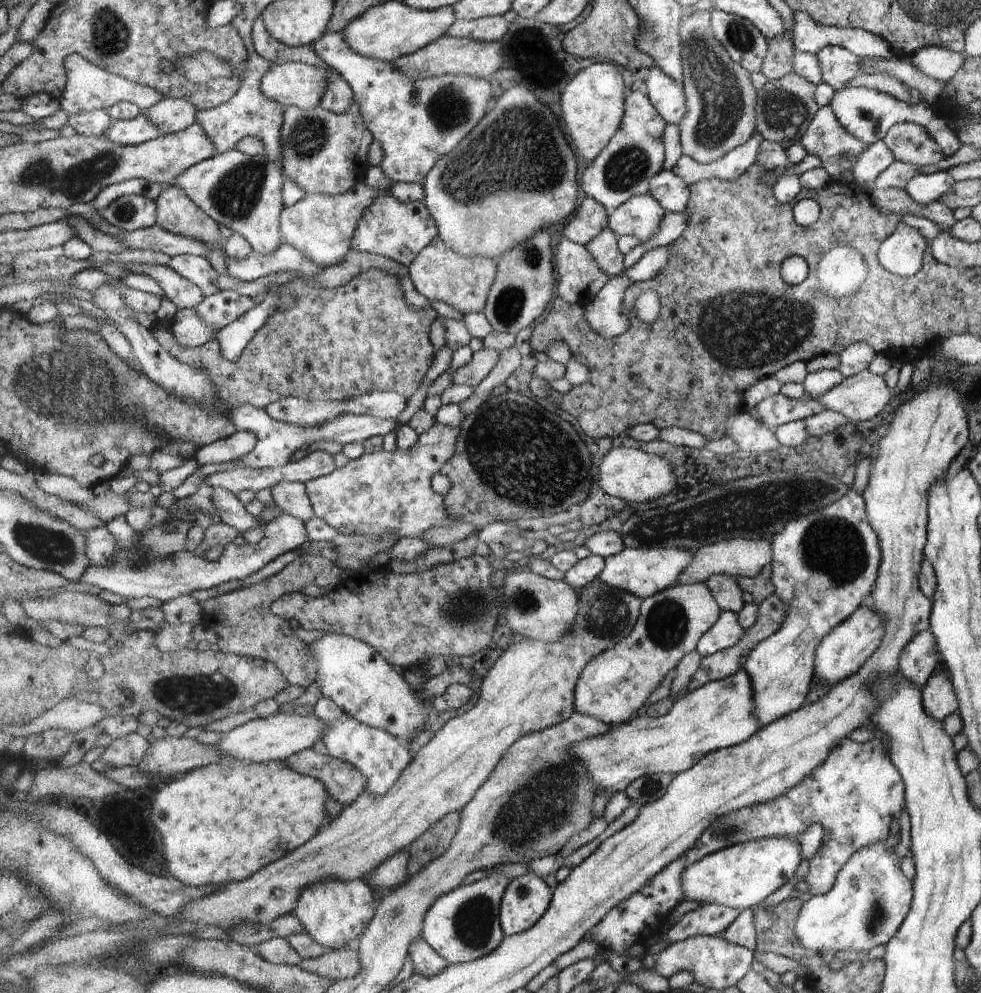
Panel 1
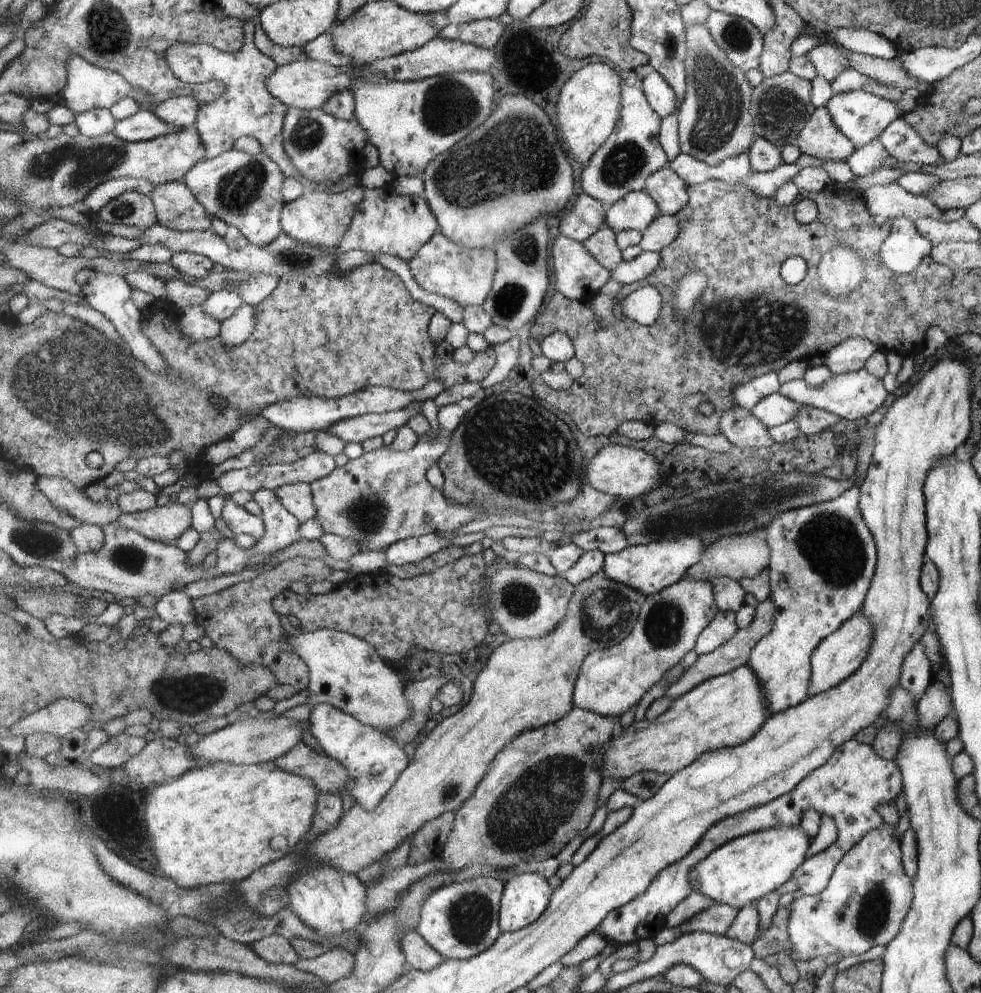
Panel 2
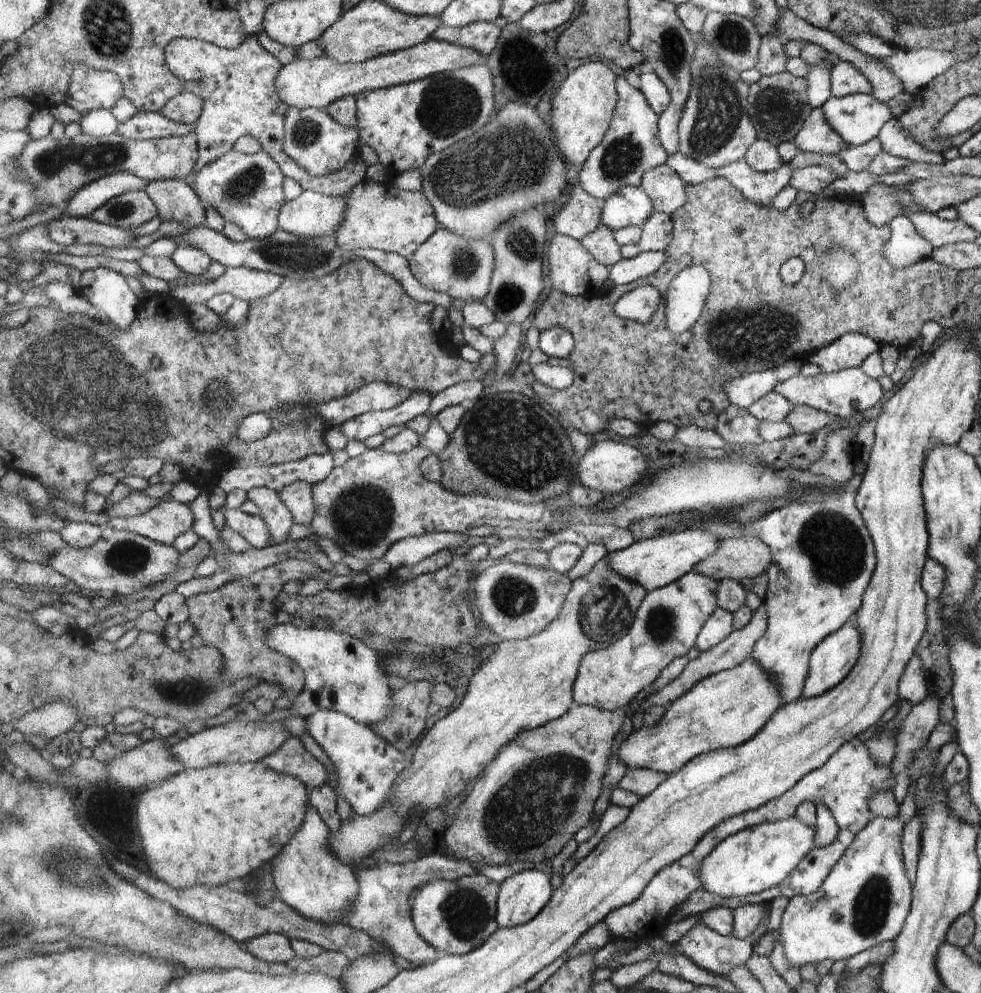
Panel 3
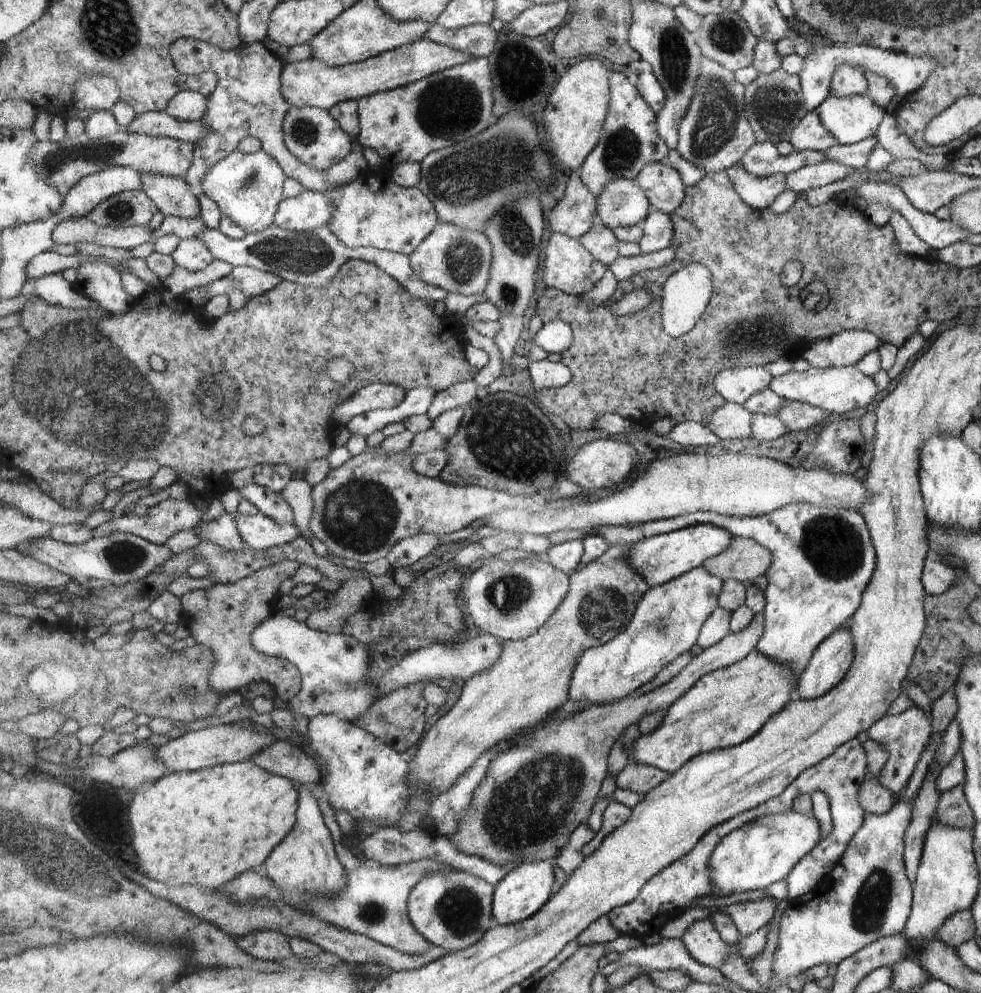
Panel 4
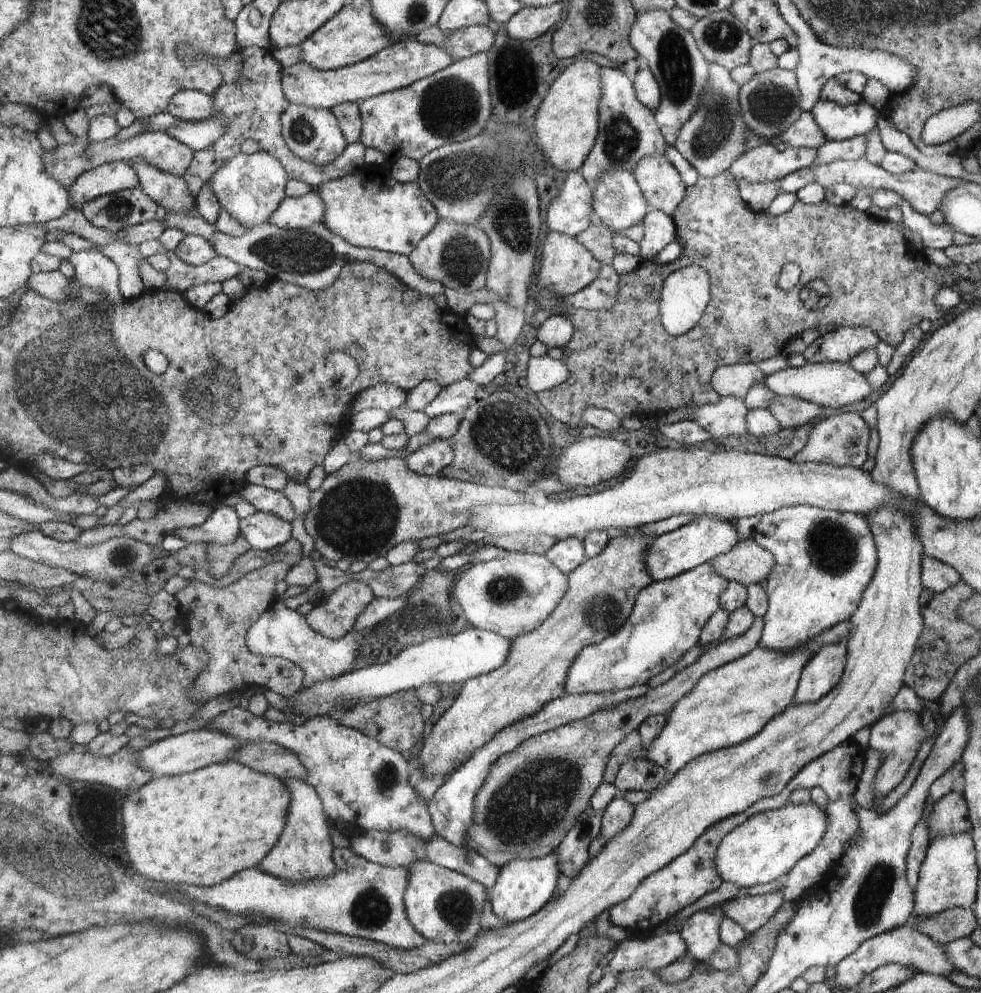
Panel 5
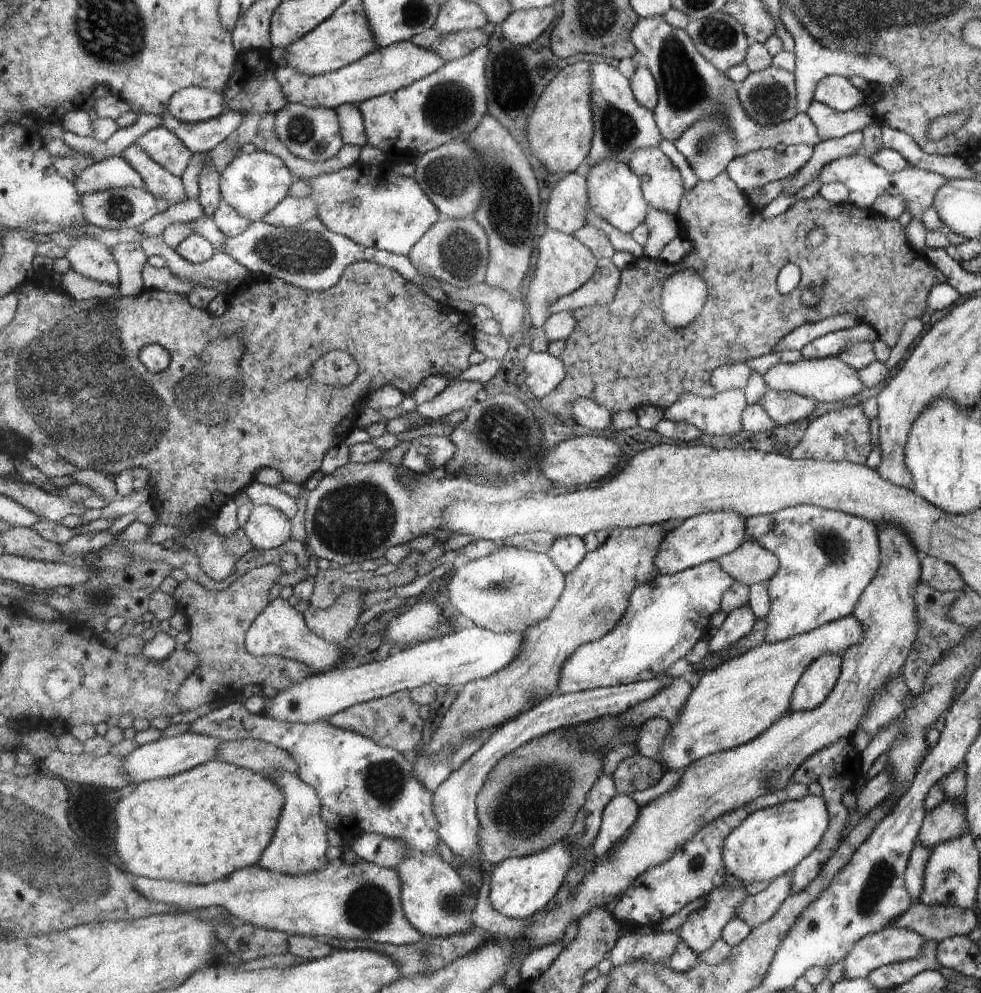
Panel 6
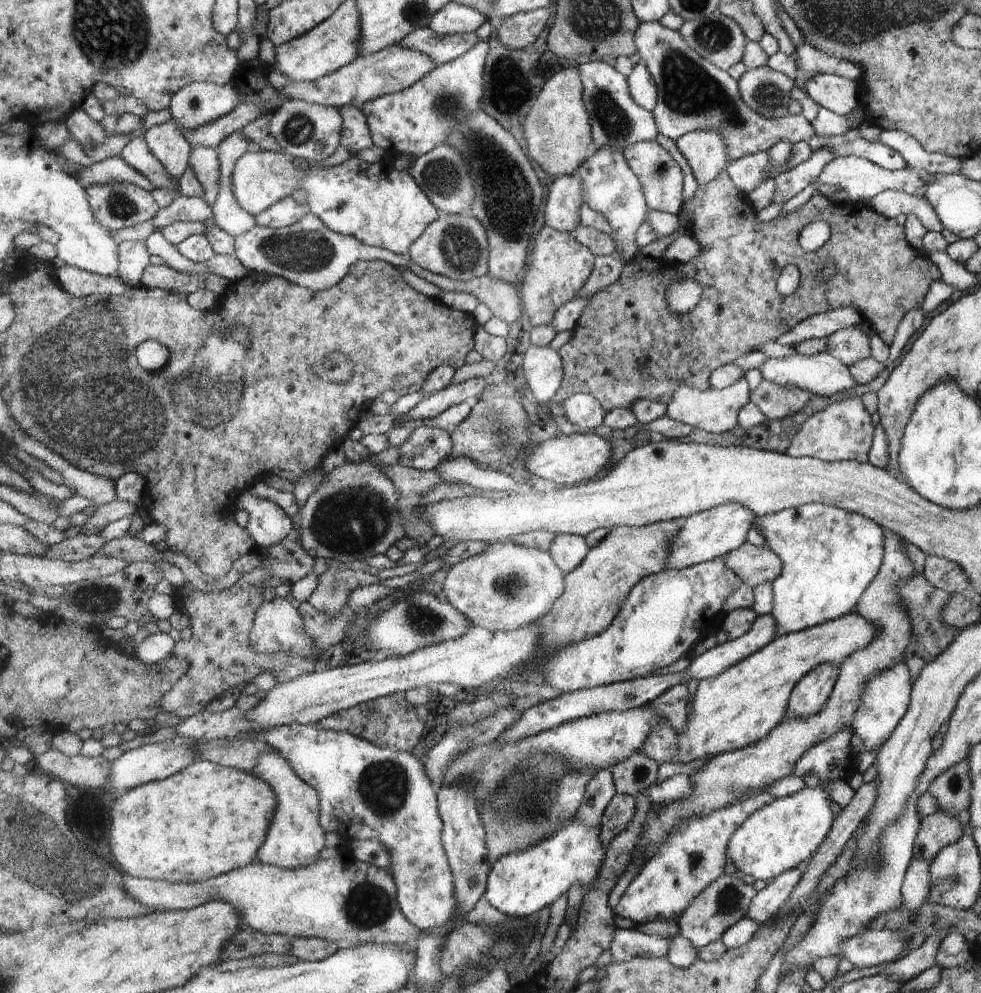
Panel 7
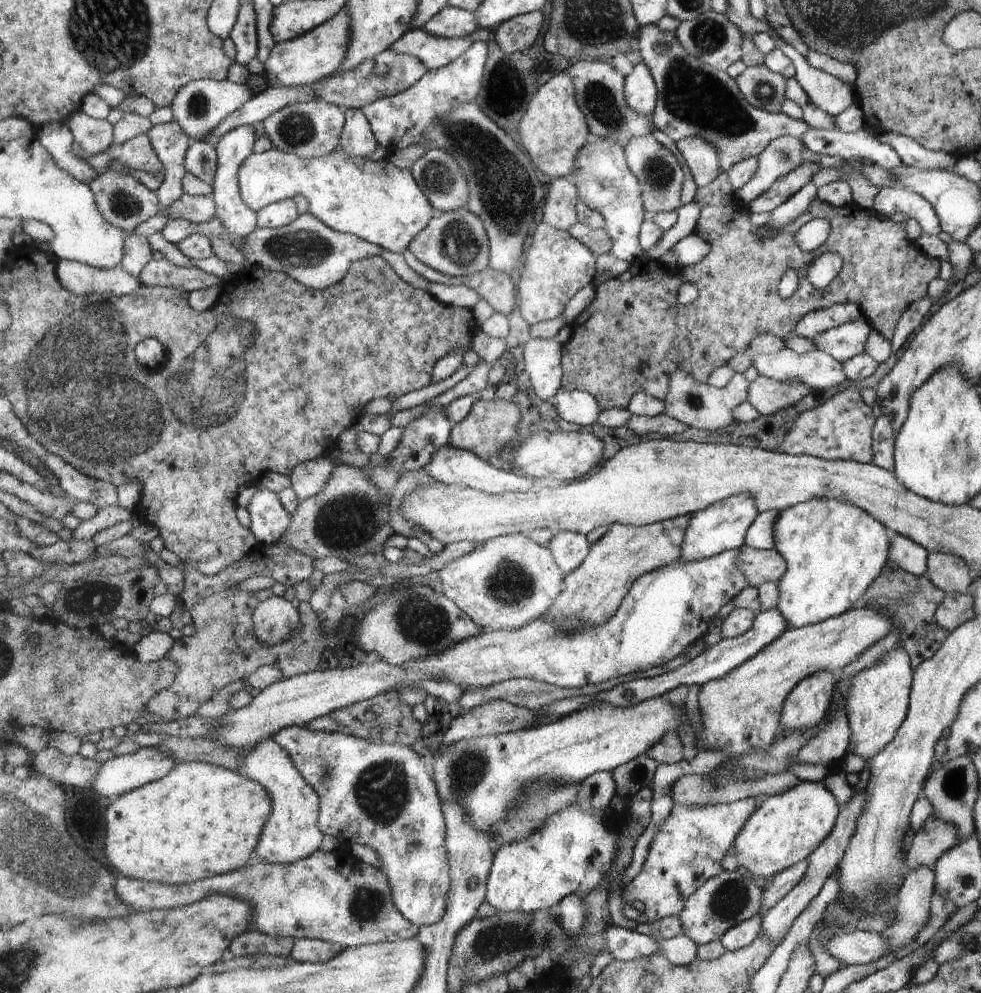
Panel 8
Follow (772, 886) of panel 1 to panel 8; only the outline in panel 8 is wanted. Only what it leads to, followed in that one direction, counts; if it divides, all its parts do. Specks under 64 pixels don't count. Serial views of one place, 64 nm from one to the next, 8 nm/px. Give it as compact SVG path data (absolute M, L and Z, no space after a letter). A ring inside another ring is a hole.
M801 782L791 790L766 796L735 836L731 853L740 871L764 879L805 860L829 834L839 807L821 782Z

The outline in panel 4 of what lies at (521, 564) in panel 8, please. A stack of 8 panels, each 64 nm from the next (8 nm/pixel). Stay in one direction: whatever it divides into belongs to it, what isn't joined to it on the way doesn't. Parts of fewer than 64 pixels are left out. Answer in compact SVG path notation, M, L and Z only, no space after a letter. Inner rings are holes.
M491 558L466 578L461 599L481 632L507 642L526 639L539 632L569 593L570 575L551 566L547 559L508 562Z

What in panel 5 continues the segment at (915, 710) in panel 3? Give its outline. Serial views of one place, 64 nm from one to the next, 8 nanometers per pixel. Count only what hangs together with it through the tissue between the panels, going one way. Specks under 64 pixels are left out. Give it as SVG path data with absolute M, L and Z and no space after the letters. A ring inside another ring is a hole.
M913 711L887 712L869 727L869 750L881 752L884 757L873 779L871 792L875 798L883 798L903 780L911 762L915 760L915 754L917 754L923 738L925 738L925 730L921 726L918 714Z

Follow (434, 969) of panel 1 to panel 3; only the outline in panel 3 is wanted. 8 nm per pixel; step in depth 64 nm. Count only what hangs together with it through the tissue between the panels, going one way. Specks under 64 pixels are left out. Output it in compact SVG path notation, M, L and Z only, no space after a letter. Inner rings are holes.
M441 852L422 856L420 859L406 863L389 864L387 861L377 860L374 868L366 870L362 870L360 867L352 868L355 870L357 882L359 882L359 896L357 896L357 902L353 904L353 908L345 914L345 922L350 927L378 939L387 948L391 948L393 953L401 955L411 964L415 964L415 968L437 962L443 956L440 950L432 947L431 943L427 942L416 930L411 906L409 906L409 900L411 900L415 888L431 881L454 881L465 878L465 876L479 874L477 868L473 864L469 864L469 861L455 860Z

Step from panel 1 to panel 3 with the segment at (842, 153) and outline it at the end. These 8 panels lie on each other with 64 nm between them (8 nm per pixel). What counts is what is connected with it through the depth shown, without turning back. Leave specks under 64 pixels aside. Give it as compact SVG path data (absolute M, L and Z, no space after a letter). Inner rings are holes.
M821 108L811 109L792 143L799 151L818 155L837 156L841 150L850 147L827 126Z

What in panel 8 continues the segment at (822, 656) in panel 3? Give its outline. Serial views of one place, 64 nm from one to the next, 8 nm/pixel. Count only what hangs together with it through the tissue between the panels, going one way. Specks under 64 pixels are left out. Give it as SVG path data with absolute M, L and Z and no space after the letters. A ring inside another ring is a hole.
M819 670L800 680L781 707L779 732L805 732L821 722L829 711L836 673Z

